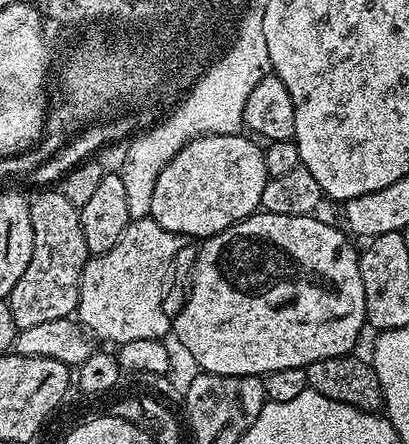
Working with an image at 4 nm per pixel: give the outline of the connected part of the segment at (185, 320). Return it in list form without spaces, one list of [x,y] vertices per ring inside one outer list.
[[[264,211],[199,244],[192,292],[184,308],[174,315],[174,335],[176,331],[177,341],[188,350],[201,372],[263,377],[274,369],[308,368],[319,359],[337,358],[357,350],[360,330],[366,327],[360,256],[353,240],[337,227],[323,223],[316,215],[282,217]]]

